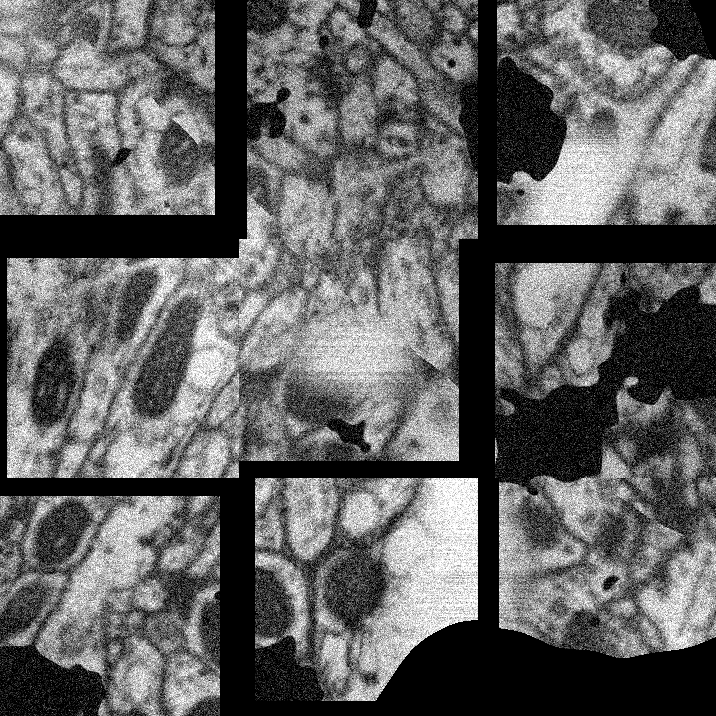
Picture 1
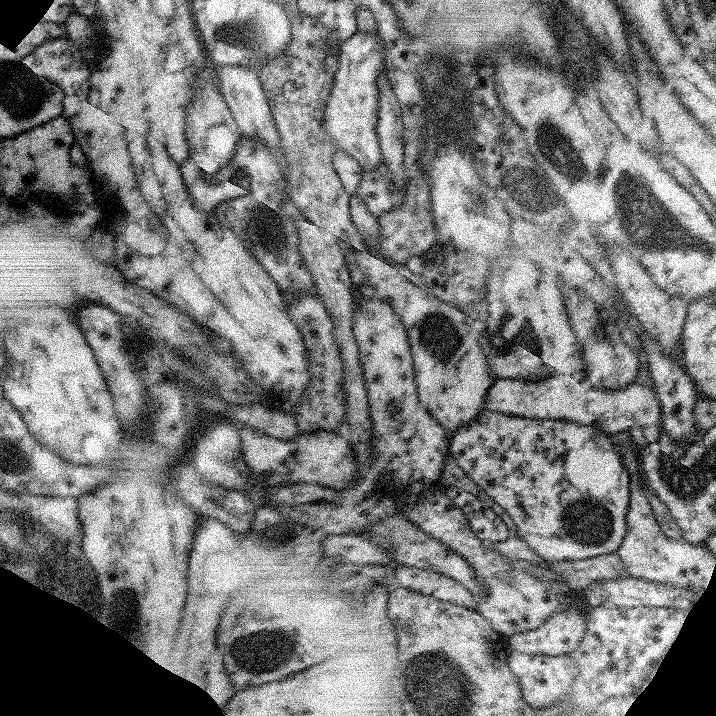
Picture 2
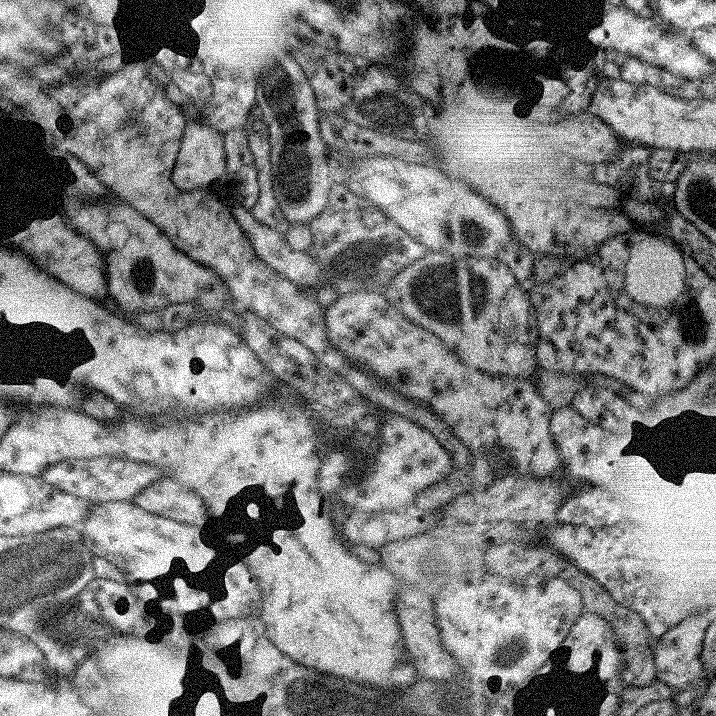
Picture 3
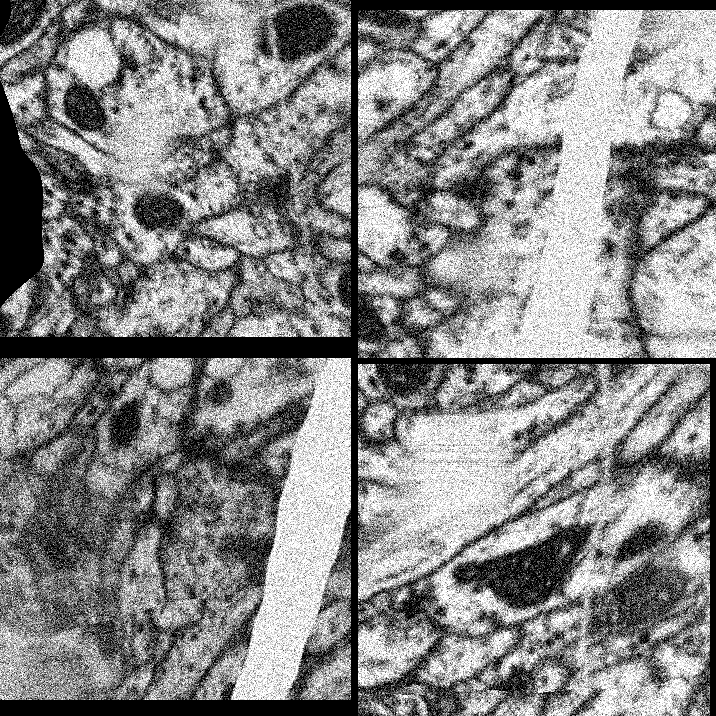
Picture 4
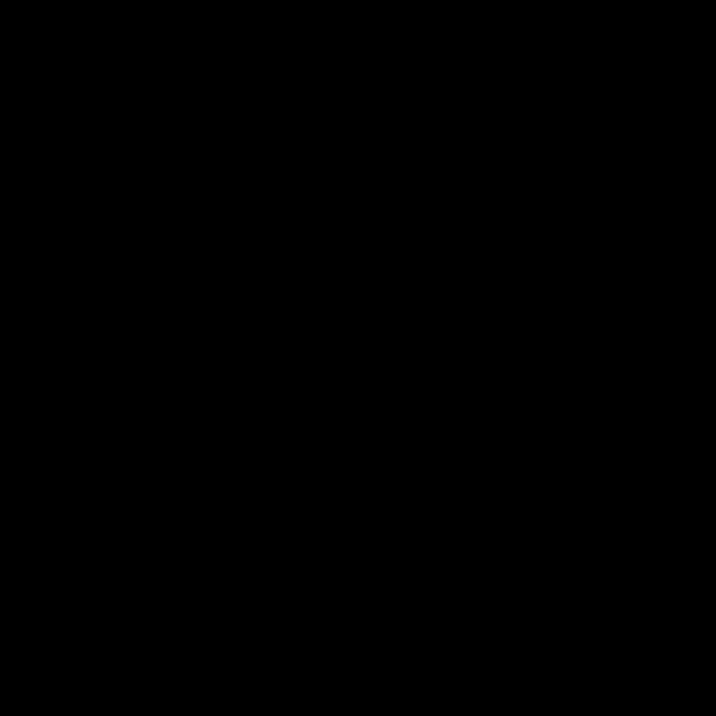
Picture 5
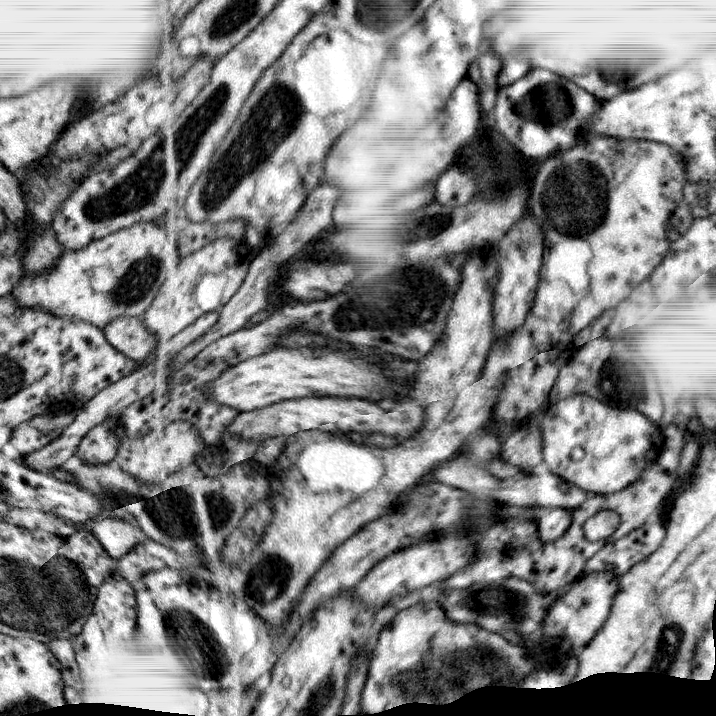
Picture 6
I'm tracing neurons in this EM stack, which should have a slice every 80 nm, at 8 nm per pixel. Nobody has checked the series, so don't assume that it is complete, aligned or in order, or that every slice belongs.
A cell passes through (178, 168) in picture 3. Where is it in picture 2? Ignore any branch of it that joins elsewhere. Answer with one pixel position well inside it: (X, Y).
(350, 117)

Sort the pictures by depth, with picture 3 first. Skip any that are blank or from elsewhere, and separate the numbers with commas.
3, 4, 2, 1, 6

